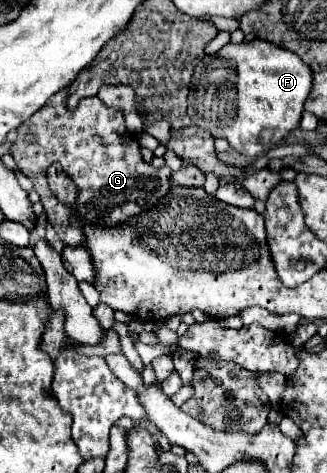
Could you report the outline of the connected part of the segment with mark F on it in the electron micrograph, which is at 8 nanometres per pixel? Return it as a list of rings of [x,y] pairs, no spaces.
[[[259,38],[241,44],[231,42],[223,46],[219,52],[205,56],[197,64],[189,88],[187,114],[193,120],[193,124],[201,126],[203,130],[209,130],[215,138],[227,138],[237,152],[257,158],[267,154],[273,146],[281,144],[281,140],[299,124],[311,84],[311,68],[295,52]]]

